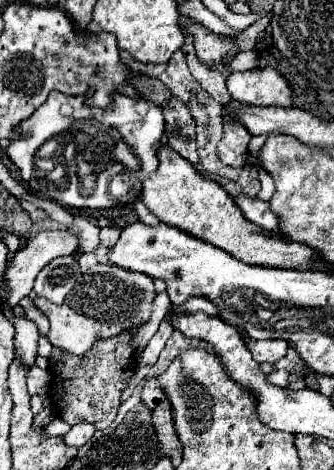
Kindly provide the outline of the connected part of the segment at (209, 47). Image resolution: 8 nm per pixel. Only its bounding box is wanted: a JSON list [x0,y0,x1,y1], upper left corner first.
[185,22,235,70]

